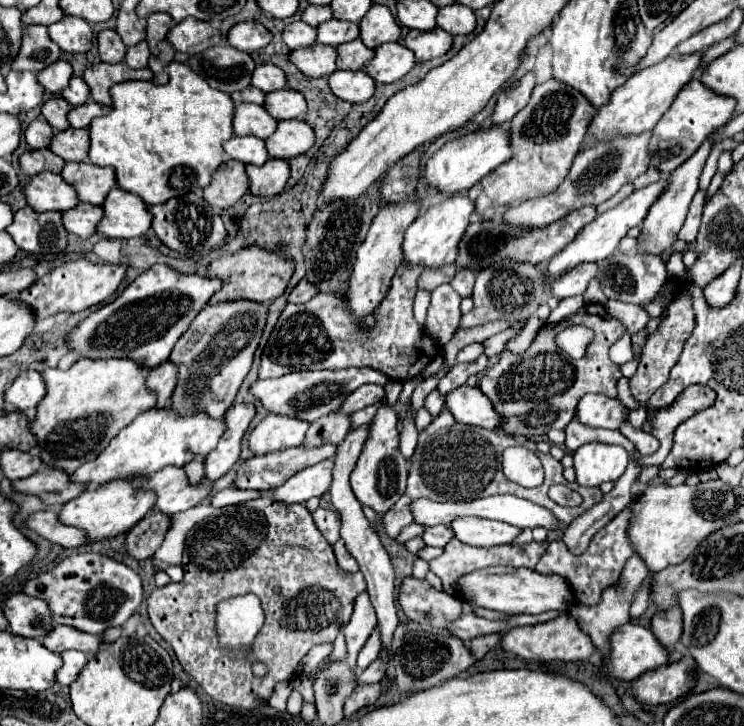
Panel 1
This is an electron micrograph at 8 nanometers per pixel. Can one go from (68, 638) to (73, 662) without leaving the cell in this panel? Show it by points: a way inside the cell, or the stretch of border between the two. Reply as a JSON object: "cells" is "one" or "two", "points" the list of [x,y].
{"cells":"two","points":[[60,654],[62,652],[67,652],[68,650],[77,650],[86,653],[90,657]]}

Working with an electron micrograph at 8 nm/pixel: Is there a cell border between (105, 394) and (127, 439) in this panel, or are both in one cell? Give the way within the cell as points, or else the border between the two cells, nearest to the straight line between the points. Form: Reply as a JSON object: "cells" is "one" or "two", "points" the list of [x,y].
{"cells":"two","points":[[71,475],[83,463],[95,460],[110,445],[111,439],[114,439],[115,435],[119,434],[119,431],[129,426],[142,412],[155,407]]}

